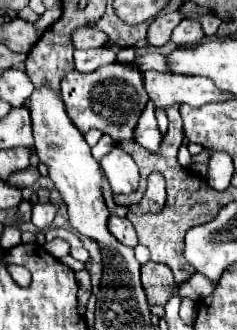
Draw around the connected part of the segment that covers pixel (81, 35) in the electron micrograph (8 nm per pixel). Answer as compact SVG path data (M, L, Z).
M84 26L84 28L78 28L76 32L72 32L72 44L74 44L74 48L82 48L82 50L98 48L98 46L106 44L106 34L96 28Z

